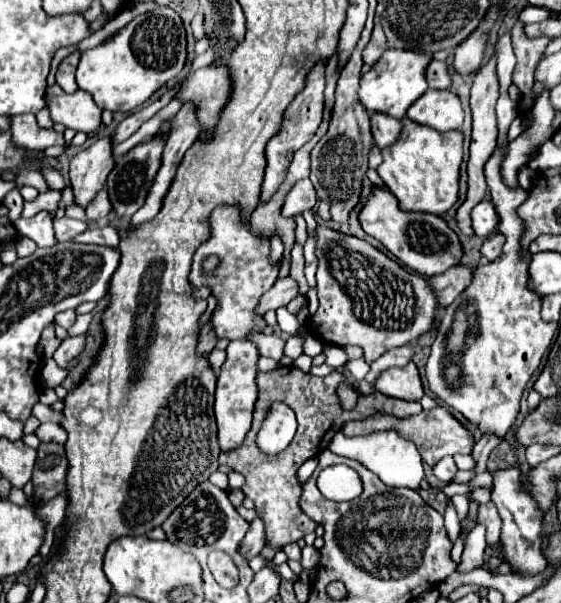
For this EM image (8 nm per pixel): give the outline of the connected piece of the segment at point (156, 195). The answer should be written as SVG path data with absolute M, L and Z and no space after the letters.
M183 105L183 109L173 117L171 123L175 125L175 129L171 129L169 133L169 141L163 151L161 169L153 181L153 187L147 195L145 205L133 215L133 221L131 221L133 225L149 221L159 213L161 201L175 177L177 165L181 163L185 151L199 139L199 125L195 125L195 117L197 117L195 105Z

